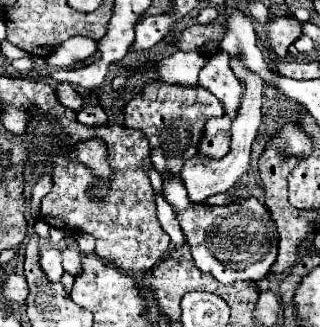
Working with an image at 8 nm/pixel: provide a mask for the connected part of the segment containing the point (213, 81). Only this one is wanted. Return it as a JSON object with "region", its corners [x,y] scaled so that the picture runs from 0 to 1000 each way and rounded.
{"region":[[[703,156],[672,162],[653,193],[622,217],[622,260],[653,272],[703,321],[703,346],[734,364],[741,327],[753,315],[753,248],[728,229],[716,205],[716,168]]]}

